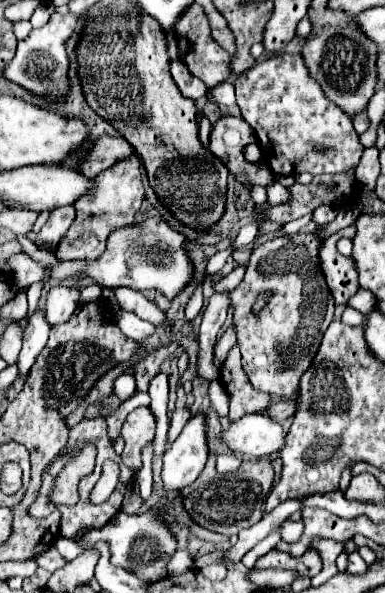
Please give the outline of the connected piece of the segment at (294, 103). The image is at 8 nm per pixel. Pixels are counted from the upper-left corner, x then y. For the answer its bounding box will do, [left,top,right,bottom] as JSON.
[234,54,364,176]

